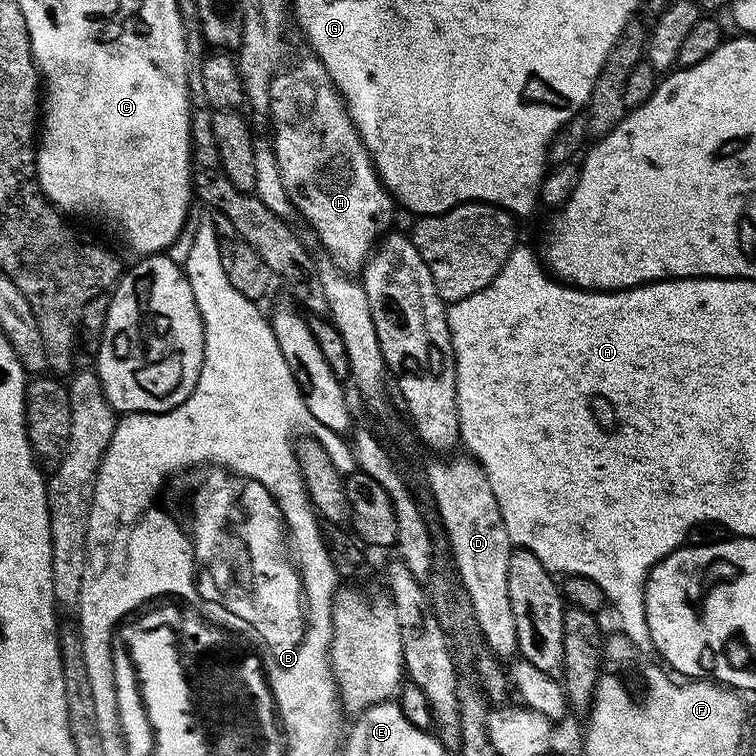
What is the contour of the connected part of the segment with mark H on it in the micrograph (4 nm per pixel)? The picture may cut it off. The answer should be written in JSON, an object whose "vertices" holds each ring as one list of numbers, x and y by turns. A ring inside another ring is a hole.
{"vertices":[[309,56,296,68,288,72,281,71,273,77,269,92,269,117,274,122,272,145,275,160,295,213,312,226,337,271,351,276,359,273,367,264,380,237,392,226,396,202,381,182,373,166,371,152,362,142,349,117,347,105,319,59]]}

